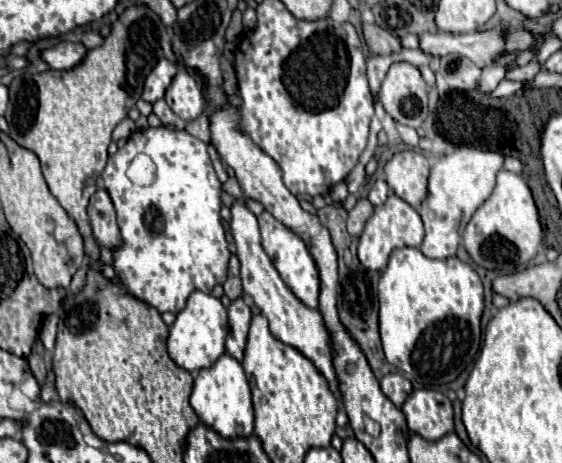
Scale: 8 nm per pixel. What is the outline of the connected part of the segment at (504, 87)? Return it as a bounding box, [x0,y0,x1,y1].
[490,80,526,98]

